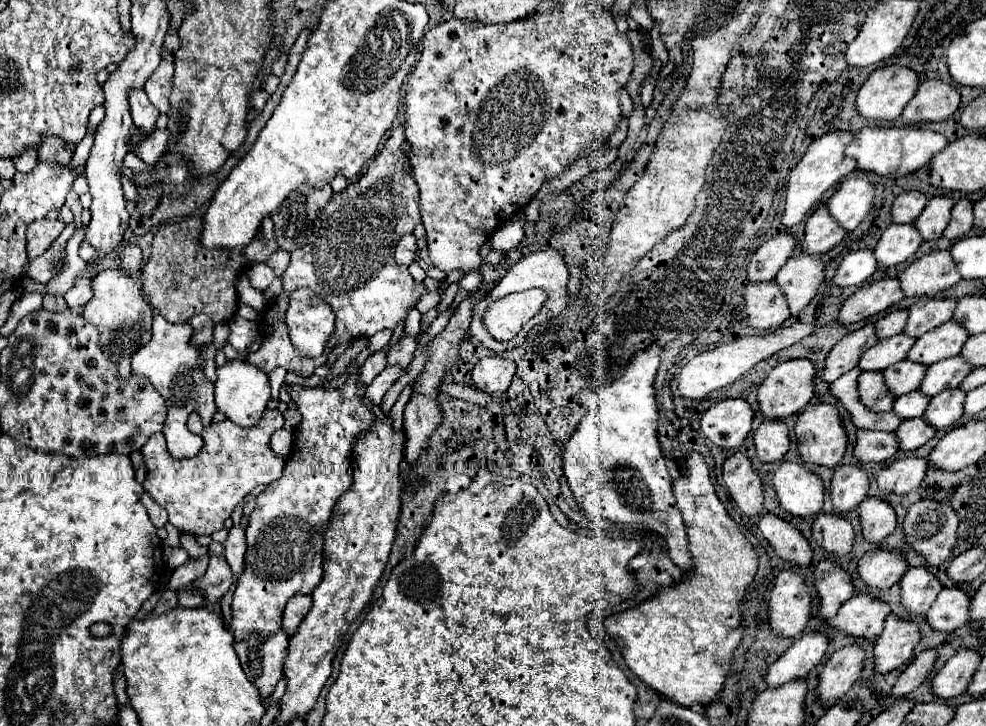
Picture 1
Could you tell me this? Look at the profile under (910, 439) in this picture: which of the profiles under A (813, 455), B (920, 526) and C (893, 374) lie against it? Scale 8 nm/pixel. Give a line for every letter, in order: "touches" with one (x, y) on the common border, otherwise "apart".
A: apart
B: apart
C: apart

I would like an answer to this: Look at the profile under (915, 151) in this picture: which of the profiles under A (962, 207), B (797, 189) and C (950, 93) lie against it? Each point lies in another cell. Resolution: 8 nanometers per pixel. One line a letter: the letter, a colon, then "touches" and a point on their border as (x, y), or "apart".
A: apart
B: touches (849, 155)
C: touches (906, 124)

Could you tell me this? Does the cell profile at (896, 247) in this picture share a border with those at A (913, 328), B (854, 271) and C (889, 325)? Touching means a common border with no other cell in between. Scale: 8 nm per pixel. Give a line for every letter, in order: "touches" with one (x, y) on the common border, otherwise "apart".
A: apart
B: touches (875, 257)
C: apart

